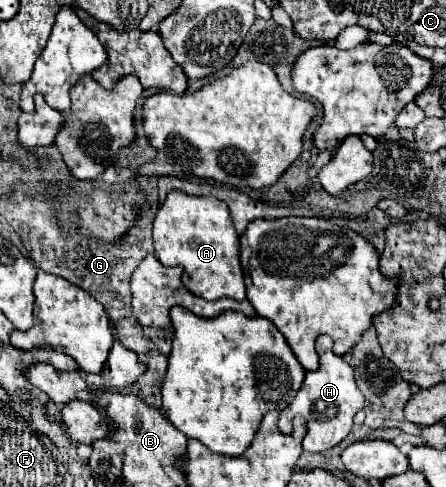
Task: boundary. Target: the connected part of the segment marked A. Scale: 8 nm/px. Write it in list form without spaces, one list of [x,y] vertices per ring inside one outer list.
[[[170,191],[166,195],[166,201],[158,207],[154,217],[154,255],[162,265],[180,265],[184,269],[182,283],[184,287],[206,301],[216,301],[222,297],[244,301],[246,299],[246,285],[244,285],[244,273],[240,269],[238,261],[238,233],[232,227],[232,219],[228,213],[228,207],[224,201],[216,197],[194,197],[178,191]]]

